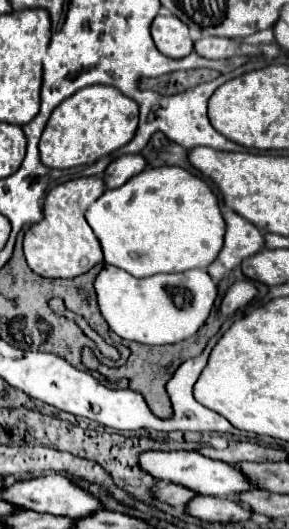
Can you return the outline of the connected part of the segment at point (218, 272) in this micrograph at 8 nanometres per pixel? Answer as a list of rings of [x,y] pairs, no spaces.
[[[221,206],[221,214],[225,218],[225,242],[221,254],[207,268],[213,282],[219,282],[245,258],[257,254],[265,244],[263,232],[245,218],[239,218],[239,214],[235,214],[231,208]]]

